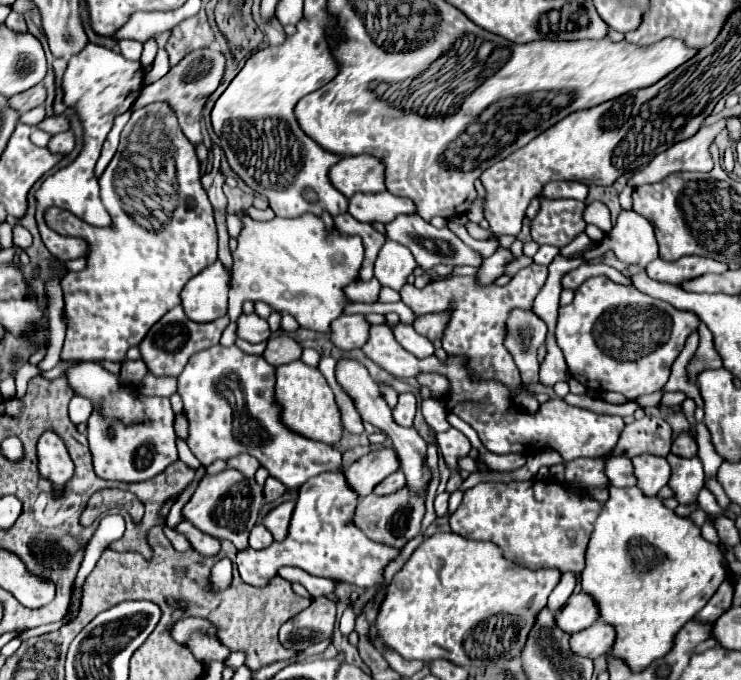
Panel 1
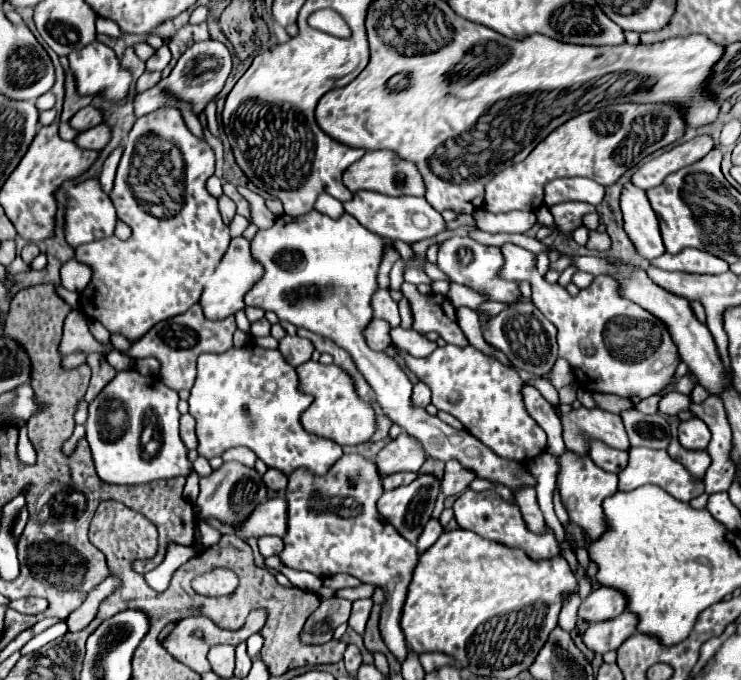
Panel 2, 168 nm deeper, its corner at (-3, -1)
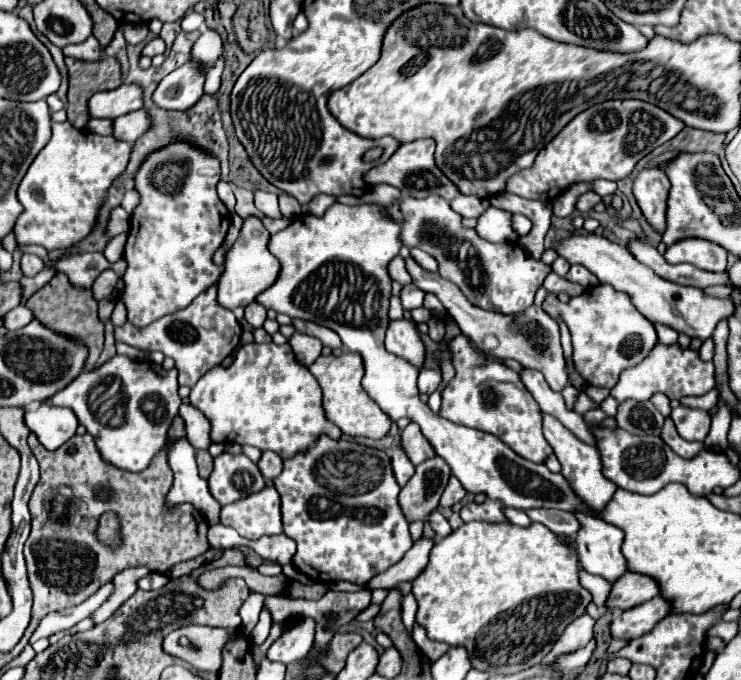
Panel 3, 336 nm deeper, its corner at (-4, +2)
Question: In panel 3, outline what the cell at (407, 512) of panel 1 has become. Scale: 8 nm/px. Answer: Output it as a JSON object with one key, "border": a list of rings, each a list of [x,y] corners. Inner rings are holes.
{"border":[[[439,456],[417,466],[413,478],[399,492],[399,504],[407,522],[427,520],[427,516],[439,506],[449,476],[451,468]]]}

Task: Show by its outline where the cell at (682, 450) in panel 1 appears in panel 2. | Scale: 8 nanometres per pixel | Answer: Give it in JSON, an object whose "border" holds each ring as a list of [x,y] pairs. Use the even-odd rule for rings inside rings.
{"border":[[[692,417],[692,419],[680,423],[678,439],[680,439],[682,447],[706,449],[710,443],[710,429],[704,421],[700,421],[698,417]]]}

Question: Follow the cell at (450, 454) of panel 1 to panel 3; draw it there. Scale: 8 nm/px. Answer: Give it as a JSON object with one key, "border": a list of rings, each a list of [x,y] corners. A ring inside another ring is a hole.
{"border":[[[451,476],[447,488],[441,496],[441,506],[453,506],[455,502],[461,502],[465,498],[465,494],[467,492],[465,492],[465,488],[461,488],[461,482],[455,476]]]}

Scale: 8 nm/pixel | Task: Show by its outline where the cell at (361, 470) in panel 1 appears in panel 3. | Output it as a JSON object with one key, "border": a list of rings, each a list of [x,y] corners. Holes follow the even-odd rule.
{"border":[[[413,422],[405,430],[399,432],[399,444],[405,450],[405,454],[409,456],[413,466],[417,466],[417,464],[421,464],[421,462],[425,462],[425,460],[435,456],[433,446],[425,440],[425,436],[419,430],[419,426],[413,424]]]}

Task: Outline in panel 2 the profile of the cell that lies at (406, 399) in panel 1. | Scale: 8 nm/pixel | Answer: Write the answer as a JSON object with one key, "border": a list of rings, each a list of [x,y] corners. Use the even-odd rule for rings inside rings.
{"border":[[[416,383],[414,385],[414,393],[412,393],[412,399],[414,399],[414,403],[416,405],[420,405],[420,407],[426,407],[428,403],[430,403],[430,389],[428,389],[428,385],[426,383]]]}

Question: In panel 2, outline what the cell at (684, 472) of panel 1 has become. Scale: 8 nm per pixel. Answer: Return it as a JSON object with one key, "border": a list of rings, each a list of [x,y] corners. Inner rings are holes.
{"border":[[[672,439],[668,445],[668,455],[672,459],[676,459],[678,463],[682,463],[694,477],[704,477],[706,469],[710,467],[710,455],[708,451],[692,451],[692,449],[684,449],[678,439]]]}

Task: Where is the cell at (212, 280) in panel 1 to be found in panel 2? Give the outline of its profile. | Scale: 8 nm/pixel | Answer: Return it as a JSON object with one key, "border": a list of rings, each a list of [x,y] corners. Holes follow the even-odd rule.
{"border":[[[236,237],[230,241],[230,247],[226,255],[222,257],[218,269],[214,271],[212,279],[204,285],[204,293],[200,297],[200,305],[204,307],[204,315],[208,319],[226,319],[228,315],[234,315],[238,309],[244,309],[244,295],[260,281],[264,275],[264,267],[252,257],[250,241],[244,237]]]}

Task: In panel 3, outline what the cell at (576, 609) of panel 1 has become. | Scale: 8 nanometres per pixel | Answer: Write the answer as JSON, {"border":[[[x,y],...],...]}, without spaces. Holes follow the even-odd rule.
{"border":[[[627,572],[621,578],[613,582],[613,588],[607,598],[607,608],[619,608],[619,610],[629,610],[637,604],[643,604],[659,594],[657,582],[649,576]]]}

